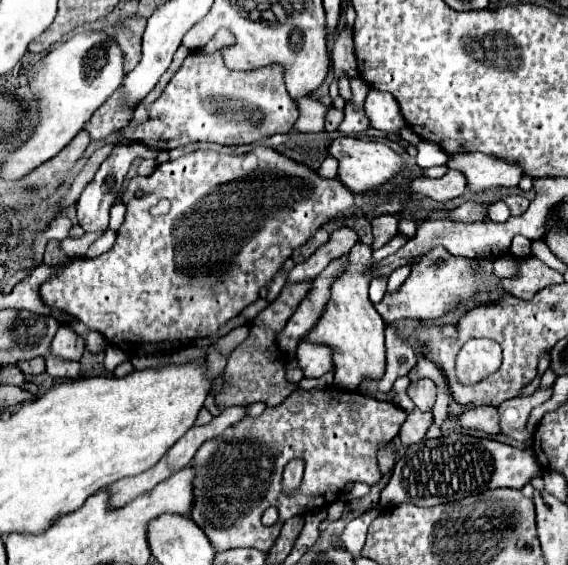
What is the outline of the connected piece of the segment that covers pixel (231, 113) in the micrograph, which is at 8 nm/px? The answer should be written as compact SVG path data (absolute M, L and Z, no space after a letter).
M191 51L147 111L149 119L145 123L125 127L121 135L133 143L165 151L197 141L219 145L255 143L275 133L289 133L299 117L297 103L285 89L281 67L265 67L253 73L231 71L225 67L221 51L209 55Z

